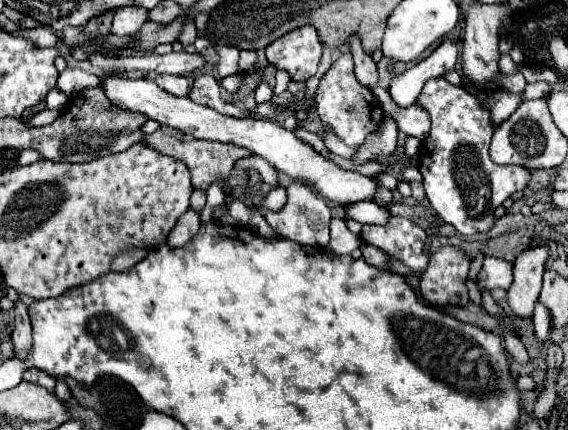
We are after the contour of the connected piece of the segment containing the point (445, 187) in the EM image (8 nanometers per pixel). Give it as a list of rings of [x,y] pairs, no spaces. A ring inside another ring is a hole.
[[[444,78],[428,80],[416,104],[422,106],[432,120],[430,136],[420,152],[420,172],[432,208],[464,236],[490,232],[496,222],[494,210],[514,190],[528,186],[530,172],[524,166],[498,166],[490,160],[488,146],[494,134],[490,114],[480,108],[476,98],[462,86],[454,86]]]

